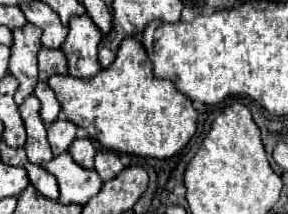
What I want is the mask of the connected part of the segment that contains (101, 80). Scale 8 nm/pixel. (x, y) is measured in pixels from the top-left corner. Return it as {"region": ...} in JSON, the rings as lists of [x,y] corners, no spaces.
{"region":[[[136,38],[122,40],[116,62],[98,76],[52,76],[48,84],[54,88],[64,116],[84,128],[92,140],[118,154],[170,158],[178,154],[196,132],[198,112],[192,102],[170,80],[154,78],[144,46]]]}

